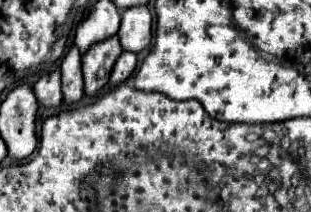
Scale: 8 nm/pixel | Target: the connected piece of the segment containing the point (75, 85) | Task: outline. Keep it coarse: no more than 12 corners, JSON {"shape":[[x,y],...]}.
{"shape":[[73,44],[61,62],[63,100],[83,98],[81,52]]}

